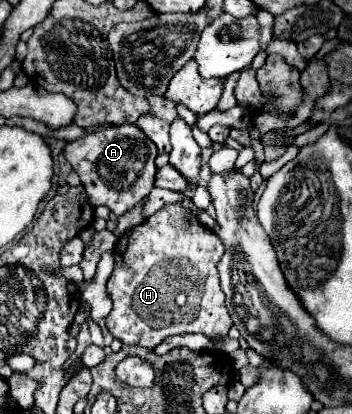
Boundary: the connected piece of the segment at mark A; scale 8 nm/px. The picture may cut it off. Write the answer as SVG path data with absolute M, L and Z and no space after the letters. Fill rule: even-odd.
M130 123L90 131L64 147L64 157L78 173L90 205L106 205L116 215L128 213L154 187L156 153L156 145Z

